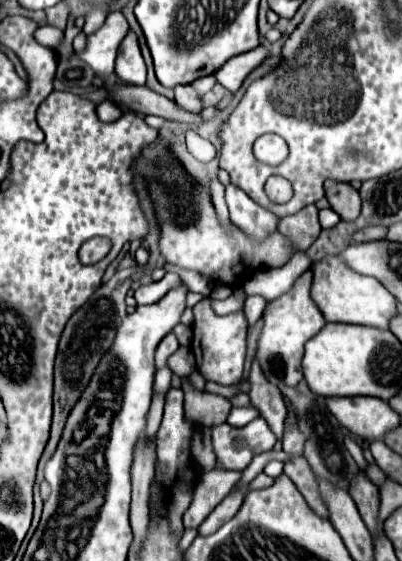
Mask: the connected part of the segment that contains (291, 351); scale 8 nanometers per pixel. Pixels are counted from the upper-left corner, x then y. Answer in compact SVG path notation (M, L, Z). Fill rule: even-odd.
M303 272L303 276L299 276L299 280L293 284L291 292L279 300L269 302L263 312L263 328L257 340L257 360L265 378L273 386L295 386L303 380L303 344L325 326L325 318L311 298L311 280L313 272Z

